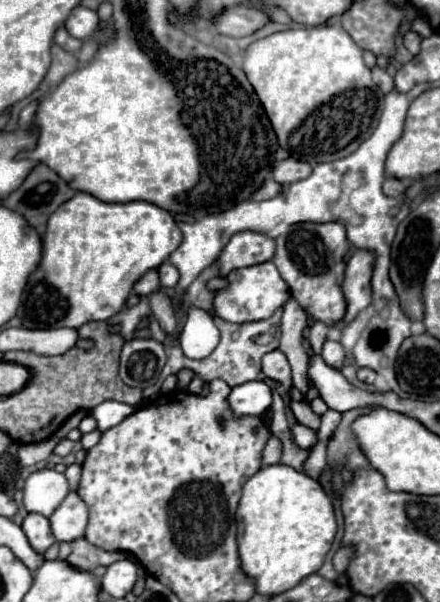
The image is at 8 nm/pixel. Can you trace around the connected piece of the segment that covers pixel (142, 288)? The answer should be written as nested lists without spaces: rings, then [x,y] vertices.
[[[151,269],[151,271],[147,271],[147,273],[135,283],[133,293],[145,297],[145,295],[157,291],[157,289],[159,289],[159,273],[157,273],[157,269]]]

